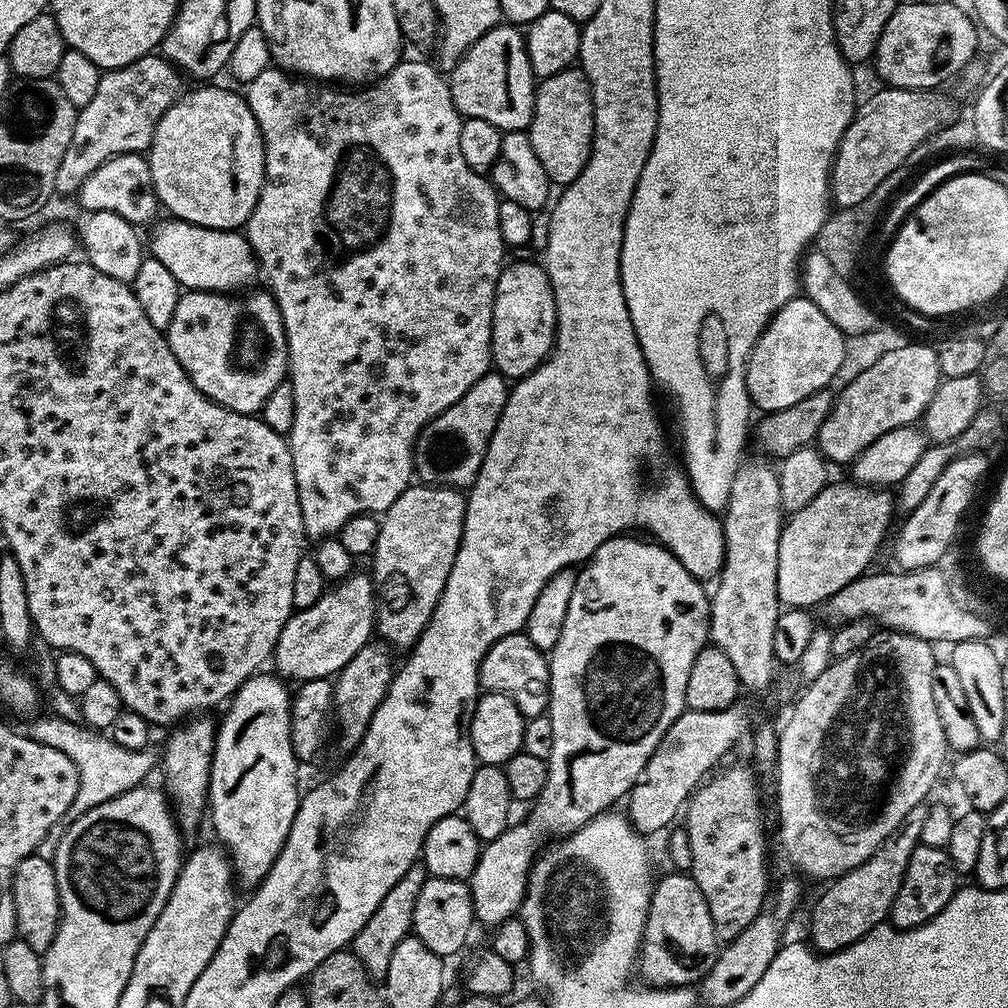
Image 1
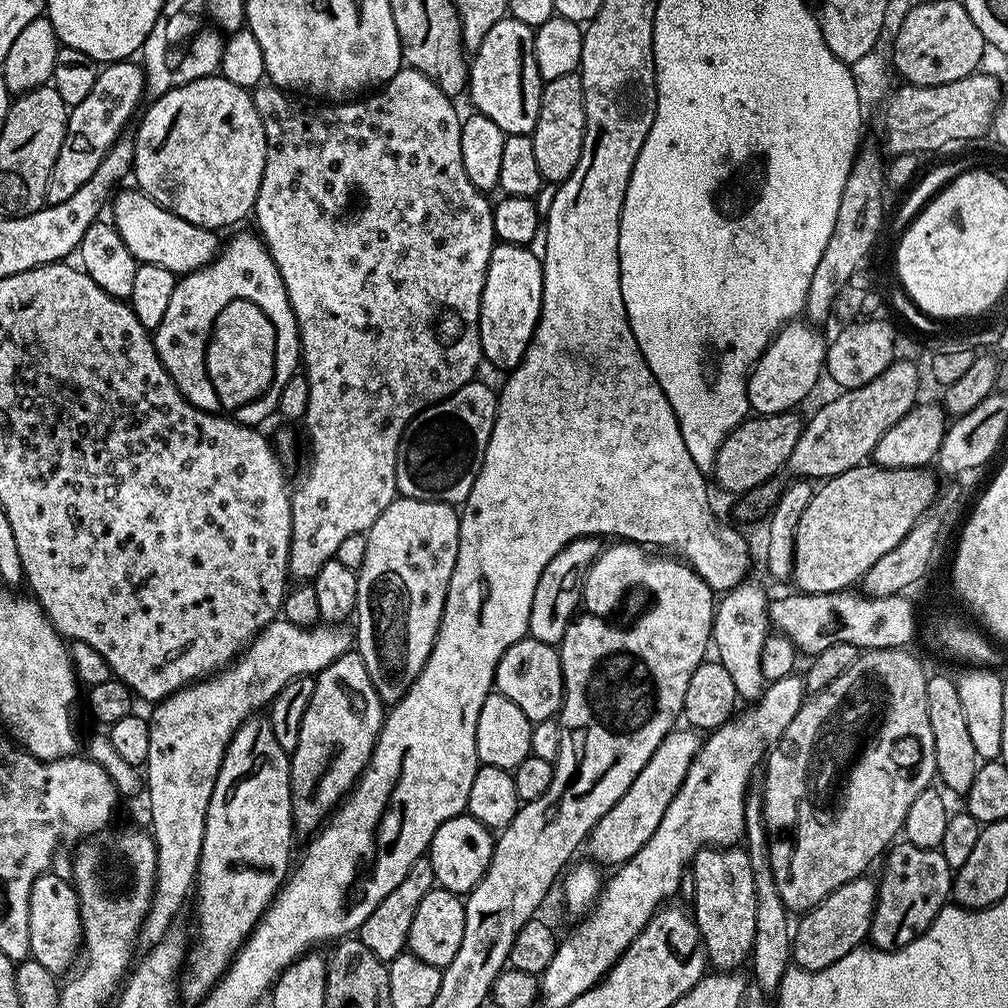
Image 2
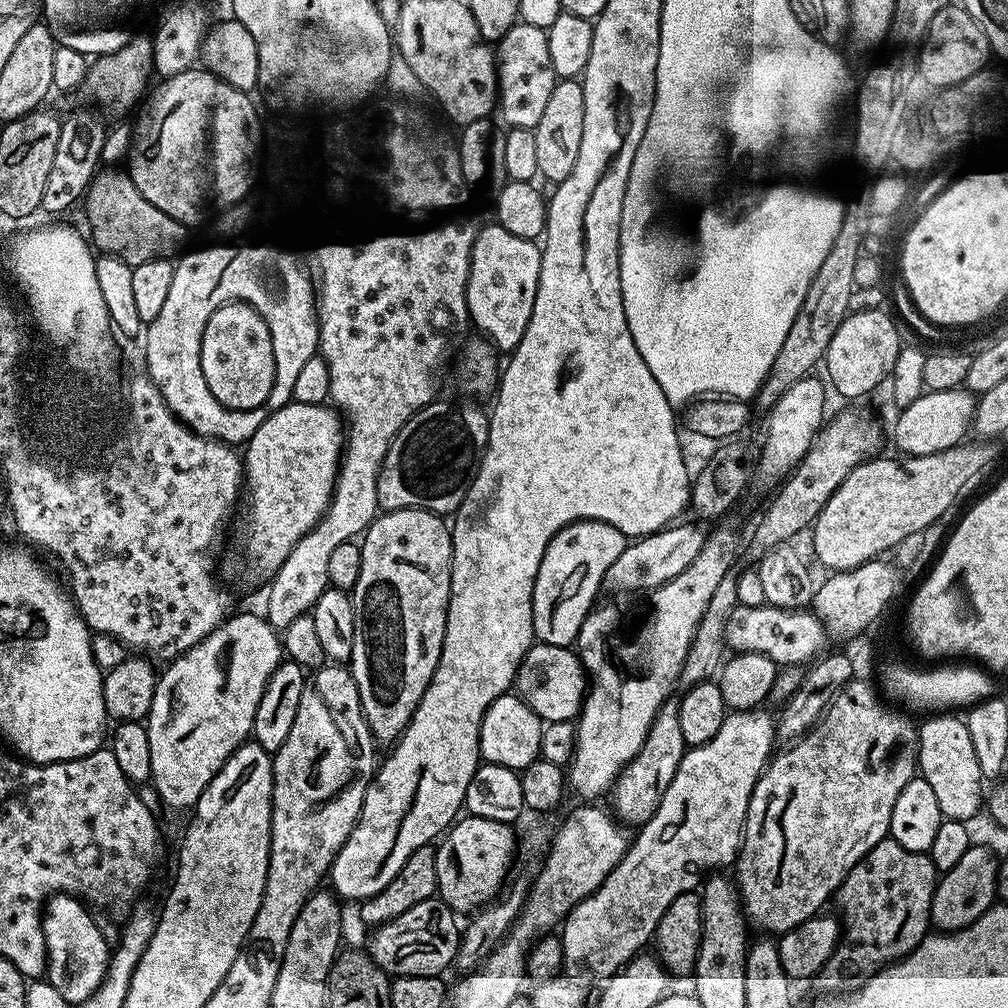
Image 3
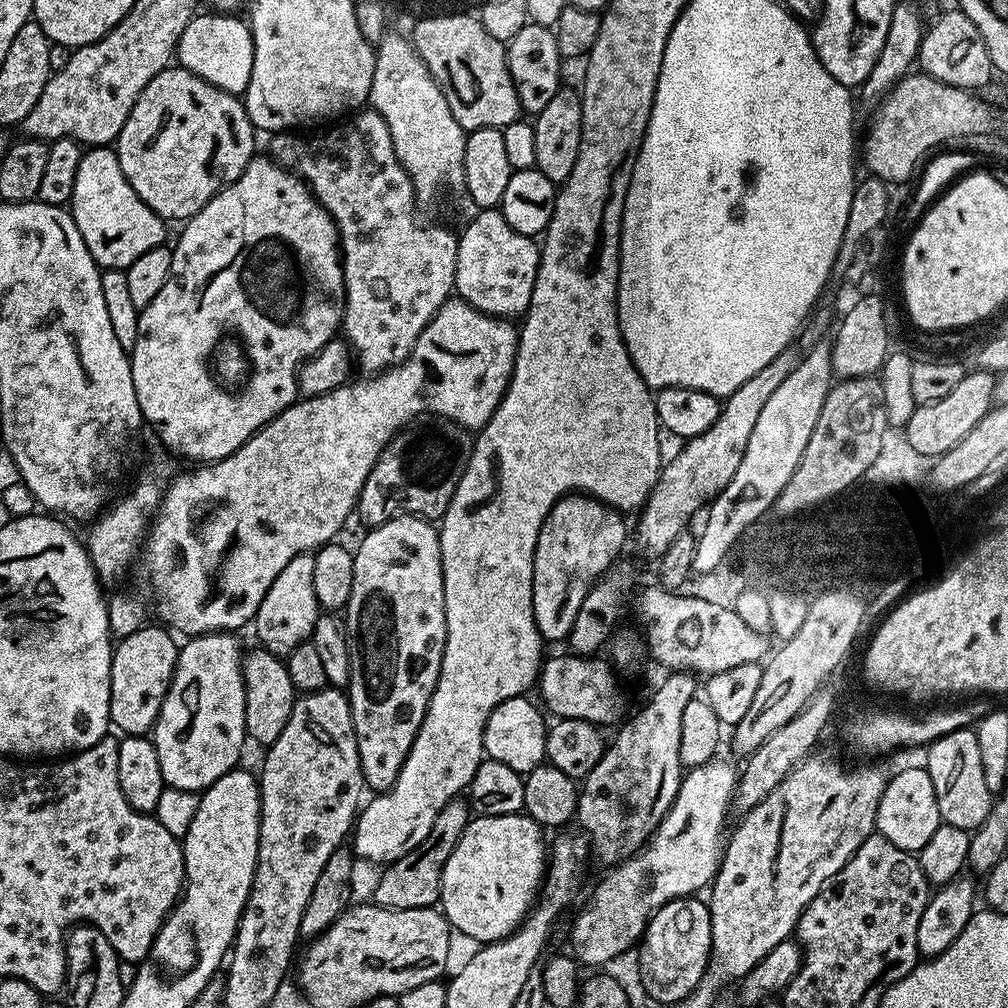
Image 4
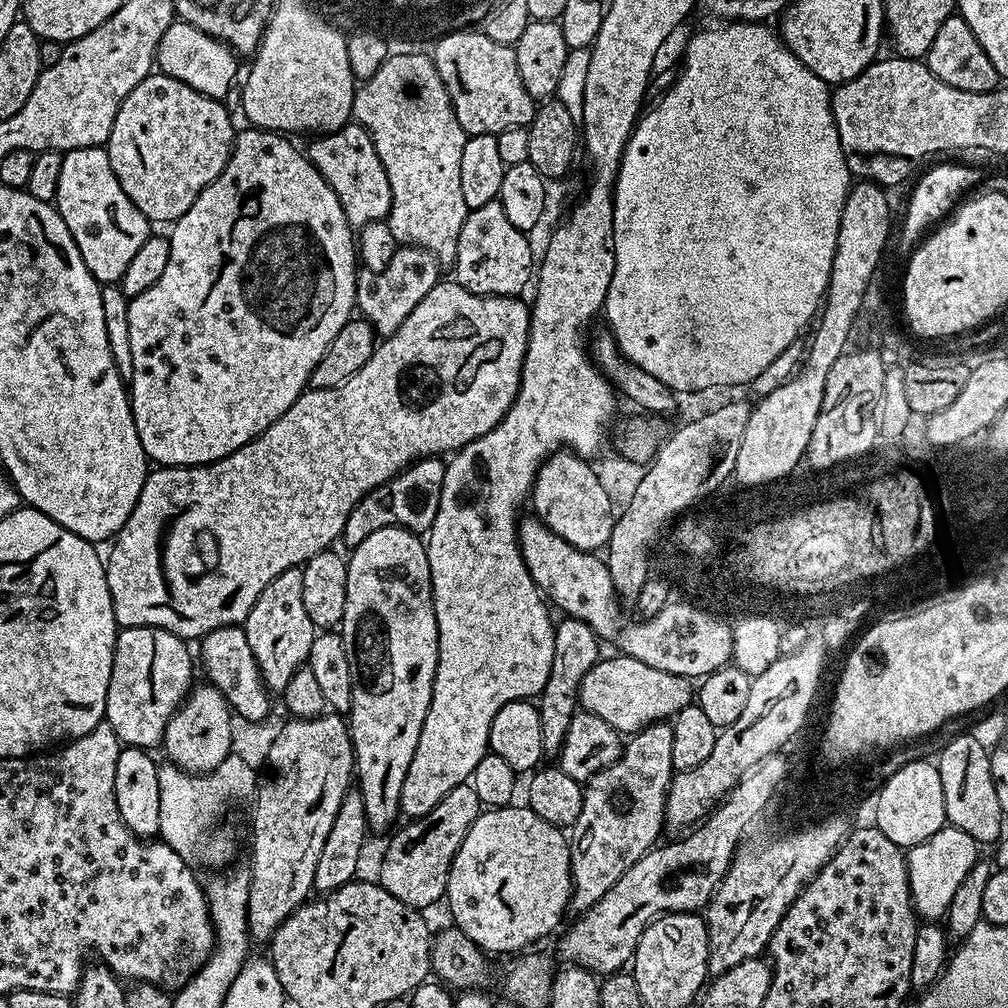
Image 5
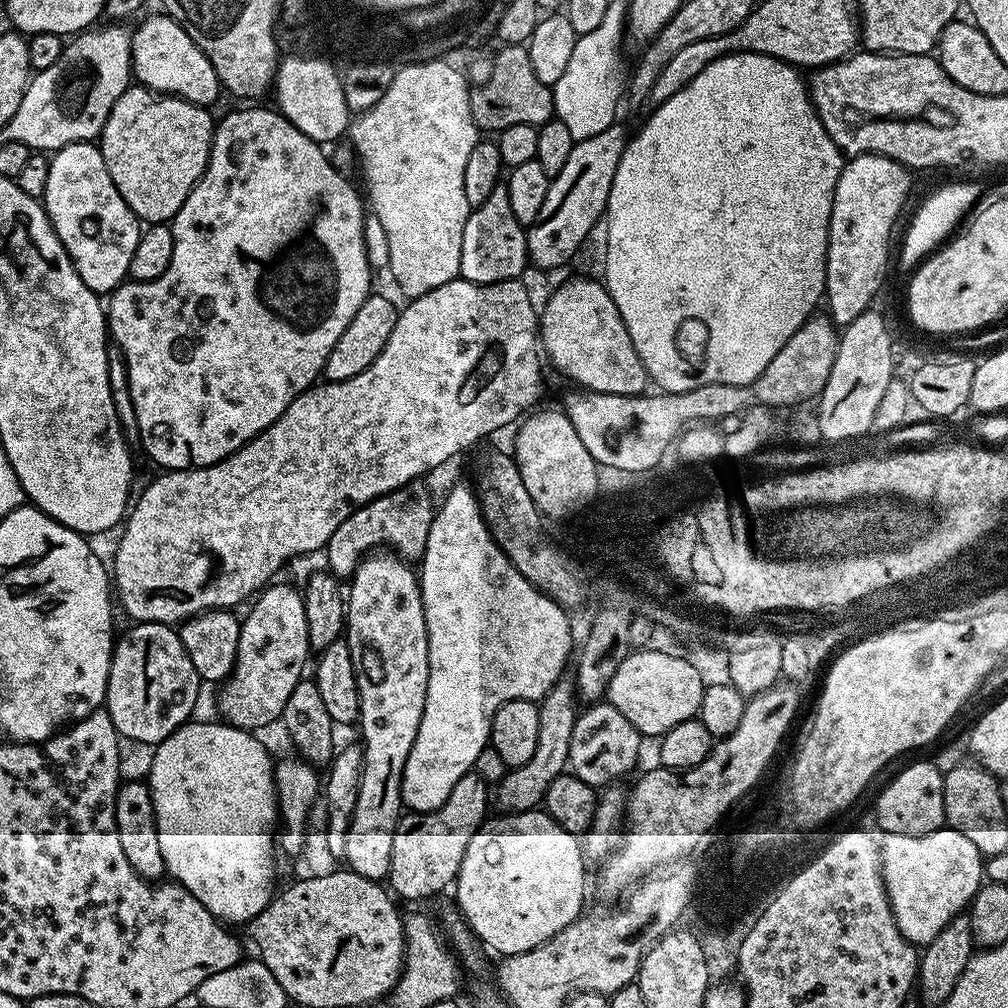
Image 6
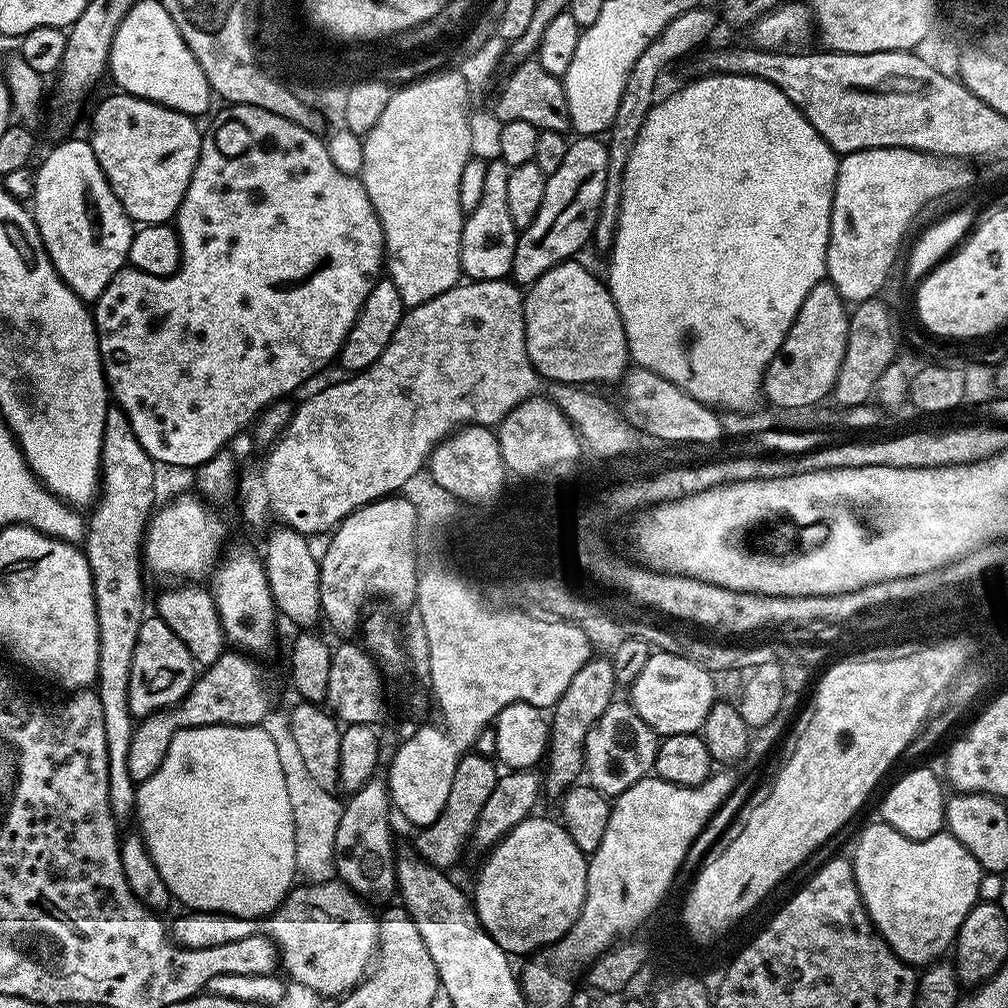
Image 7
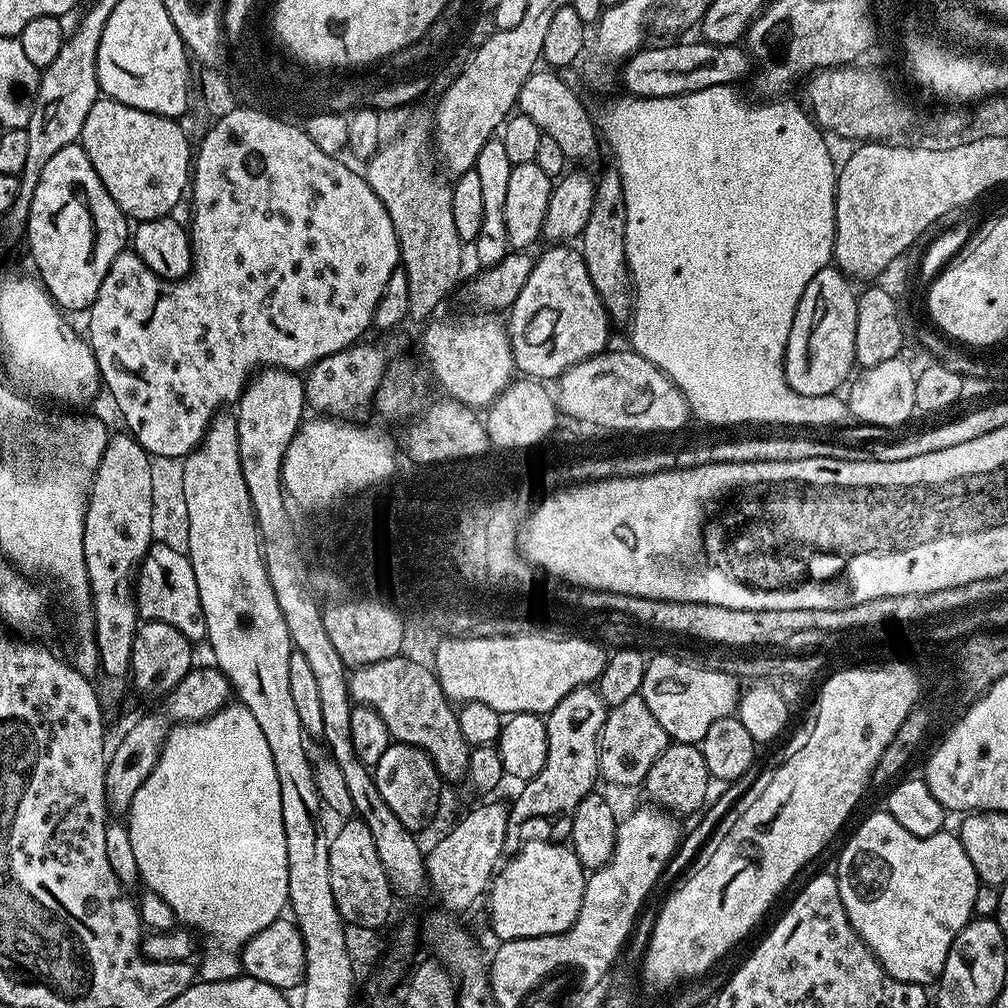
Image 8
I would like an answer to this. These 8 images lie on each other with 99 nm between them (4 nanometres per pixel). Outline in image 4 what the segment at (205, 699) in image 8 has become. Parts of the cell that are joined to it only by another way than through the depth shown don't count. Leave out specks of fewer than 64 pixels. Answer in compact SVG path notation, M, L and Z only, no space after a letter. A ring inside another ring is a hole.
M305 554L290 558L286 566L282 566L282 574L274 578L270 590L266 590L266 598L256 611L254 629L259 643L274 655L287 657L299 644L305 643L316 629L316 620L322 609L318 598L314 598L314 555Z

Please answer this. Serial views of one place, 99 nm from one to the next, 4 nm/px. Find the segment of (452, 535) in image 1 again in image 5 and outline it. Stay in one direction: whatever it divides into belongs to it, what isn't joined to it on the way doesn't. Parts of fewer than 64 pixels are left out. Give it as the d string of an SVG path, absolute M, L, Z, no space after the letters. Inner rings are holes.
M397 527L374 530L374 534L355 545L351 552L352 556L347 557L346 610L338 634L344 640L352 675L350 735L354 776L366 806L369 829L373 833L387 833L397 823L396 816L401 815L406 770L410 770L410 762L414 762L414 750L418 750L418 738L432 701L438 666L438 622L432 601L428 550L417 533Z

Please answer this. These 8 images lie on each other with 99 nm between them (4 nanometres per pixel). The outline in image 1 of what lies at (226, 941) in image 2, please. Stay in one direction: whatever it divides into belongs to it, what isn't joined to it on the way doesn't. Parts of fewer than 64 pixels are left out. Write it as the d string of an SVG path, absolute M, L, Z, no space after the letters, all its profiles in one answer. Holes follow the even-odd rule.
M264 675L250 677L236 691L236 695L231 697L227 705L228 713L225 714L224 721L219 721L218 724L216 749L212 755L212 769L208 775L210 820L212 816L212 828L217 836L215 839L228 853L235 879L241 885L244 883L248 890L255 889L257 884L261 884L270 866L274 866L290 834L290 826L294 822L294 814L298 810L302 795L302 787L300 788L299 782L296 781L298 761L290 738L293 693L290 688L288 692L289 685L279 675Z

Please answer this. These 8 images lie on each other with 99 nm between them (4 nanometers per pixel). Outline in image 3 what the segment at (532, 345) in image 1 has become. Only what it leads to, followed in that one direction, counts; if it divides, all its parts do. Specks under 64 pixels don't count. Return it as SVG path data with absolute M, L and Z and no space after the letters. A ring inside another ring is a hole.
M489 222L485 228L483 225L474 238L466 286L468 319L474 328L476 324L480 331L477 333L501 353L510 354L522 342L530 314L534 314L541 251L537 241L518 238L518 234L510 234L510 230L495 222Z

